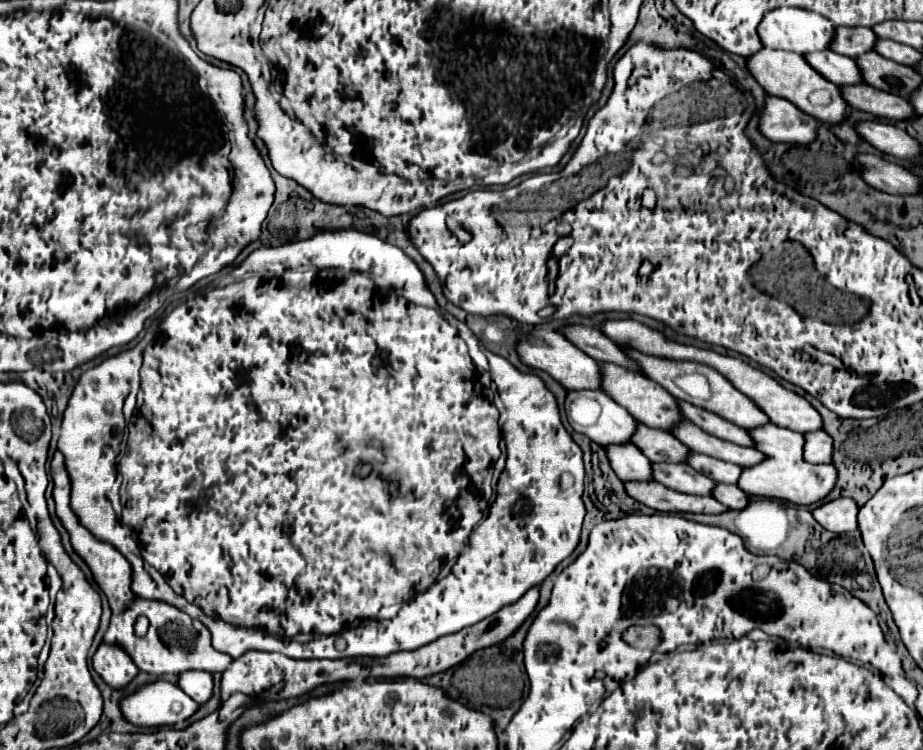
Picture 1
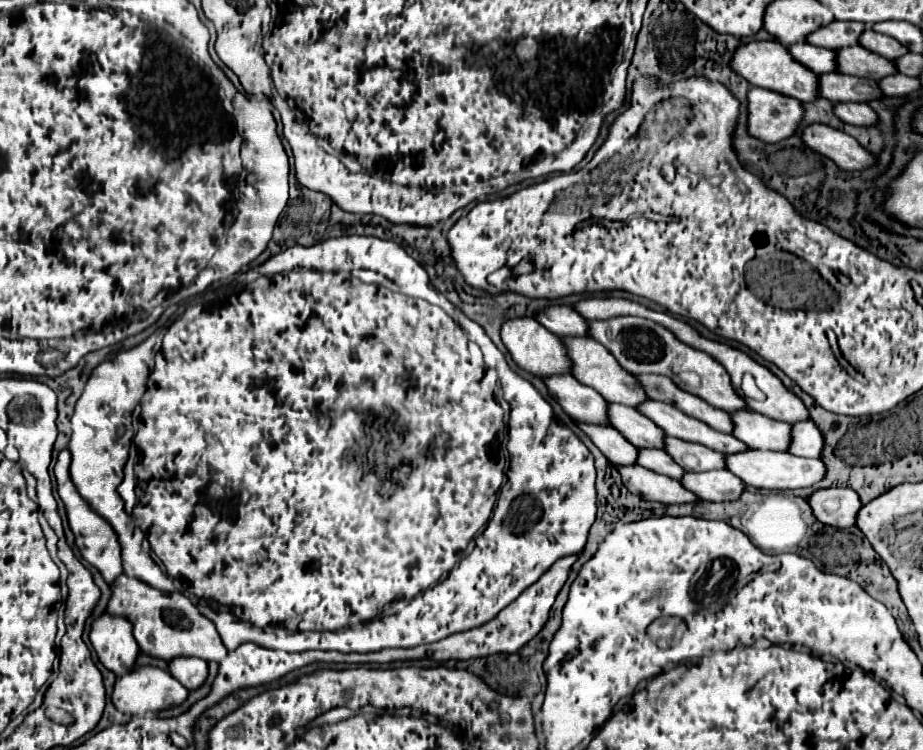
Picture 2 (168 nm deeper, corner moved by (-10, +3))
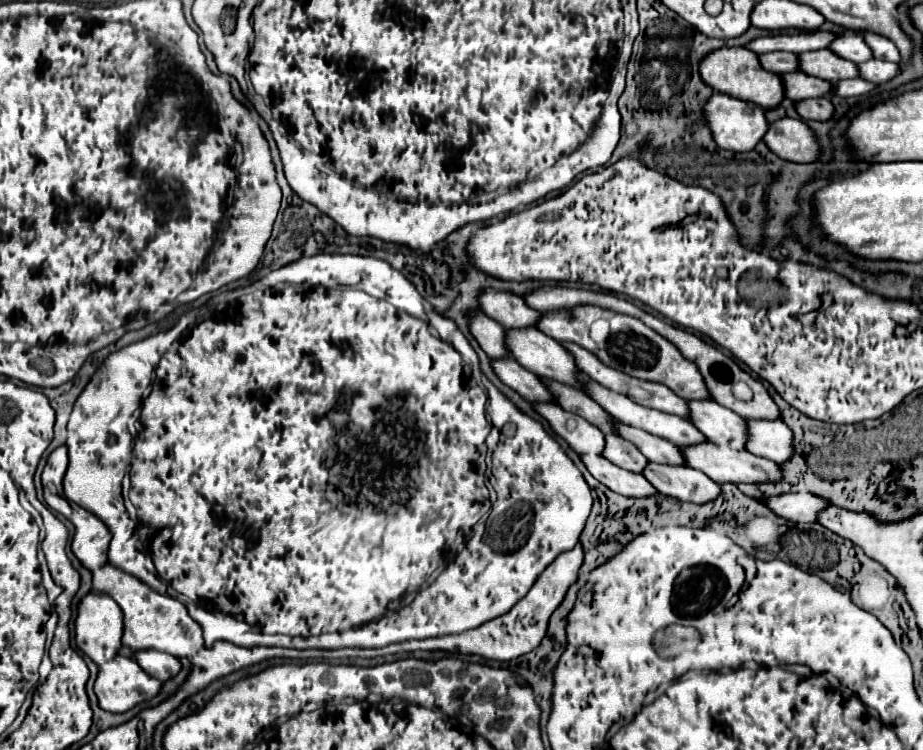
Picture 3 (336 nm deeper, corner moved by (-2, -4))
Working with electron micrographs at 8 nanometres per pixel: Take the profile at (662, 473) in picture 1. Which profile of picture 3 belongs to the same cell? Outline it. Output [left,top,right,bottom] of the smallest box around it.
[603,434,647,472]

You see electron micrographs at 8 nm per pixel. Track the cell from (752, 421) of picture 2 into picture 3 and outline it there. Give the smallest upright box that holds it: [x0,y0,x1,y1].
[689,400,745,450]

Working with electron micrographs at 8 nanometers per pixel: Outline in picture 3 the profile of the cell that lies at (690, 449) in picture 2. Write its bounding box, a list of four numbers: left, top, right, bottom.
[611,420,685,464]

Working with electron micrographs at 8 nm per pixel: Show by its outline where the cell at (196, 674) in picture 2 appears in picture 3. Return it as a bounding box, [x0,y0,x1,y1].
[135,650,181,682]

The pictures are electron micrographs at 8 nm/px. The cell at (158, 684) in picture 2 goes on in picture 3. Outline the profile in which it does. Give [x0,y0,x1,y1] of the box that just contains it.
[95,654,161,712]

